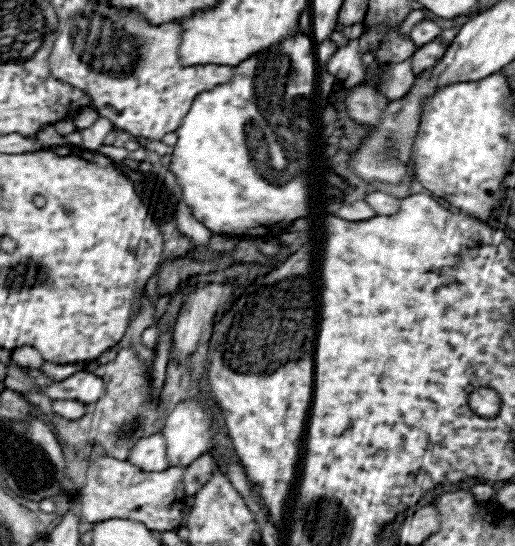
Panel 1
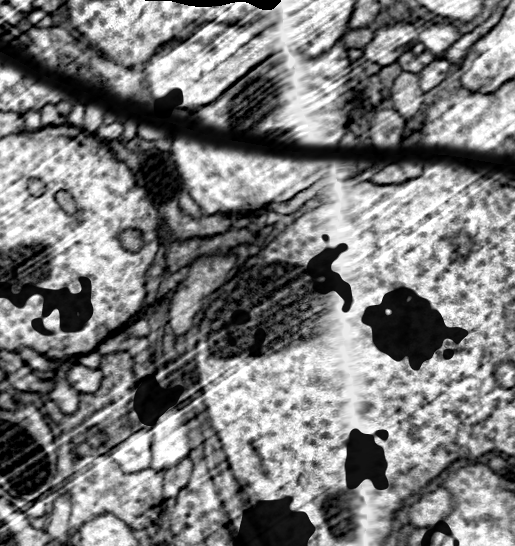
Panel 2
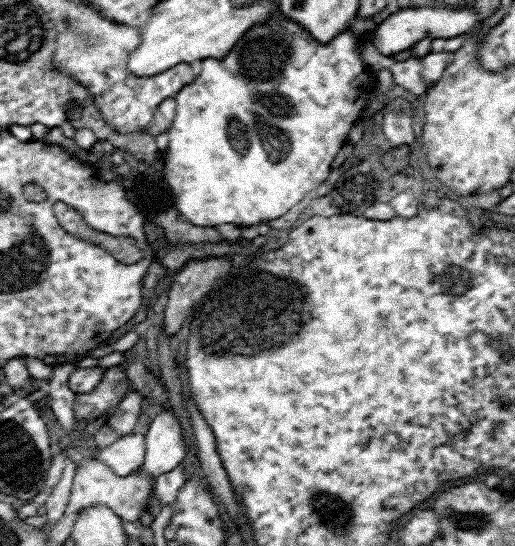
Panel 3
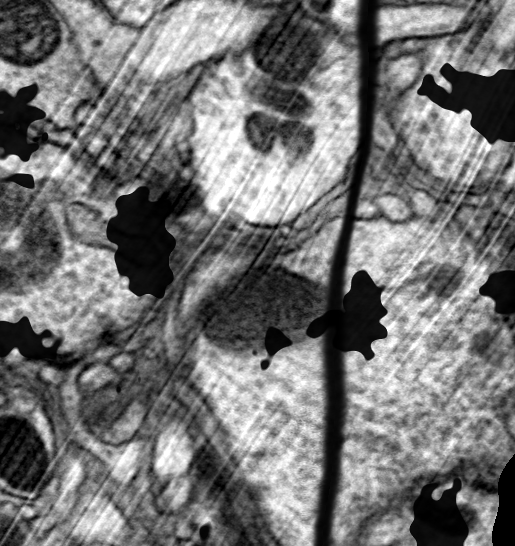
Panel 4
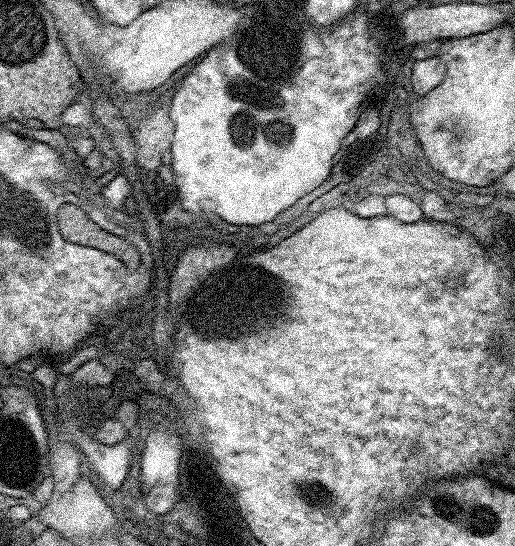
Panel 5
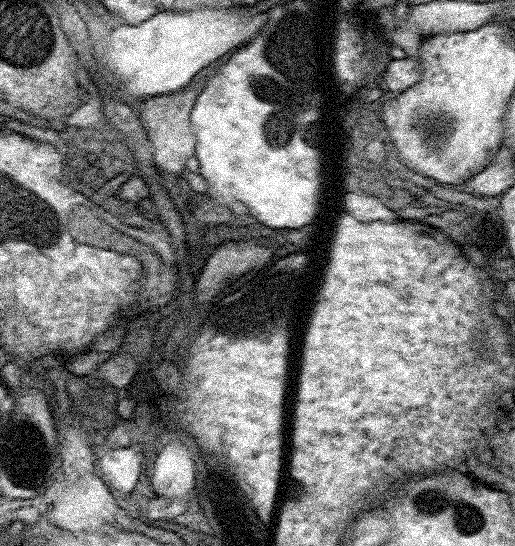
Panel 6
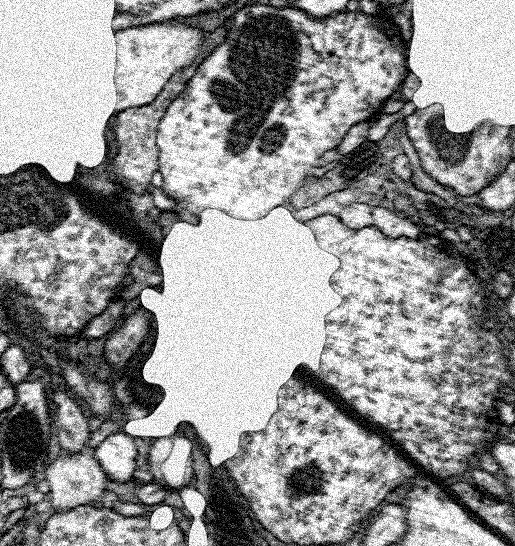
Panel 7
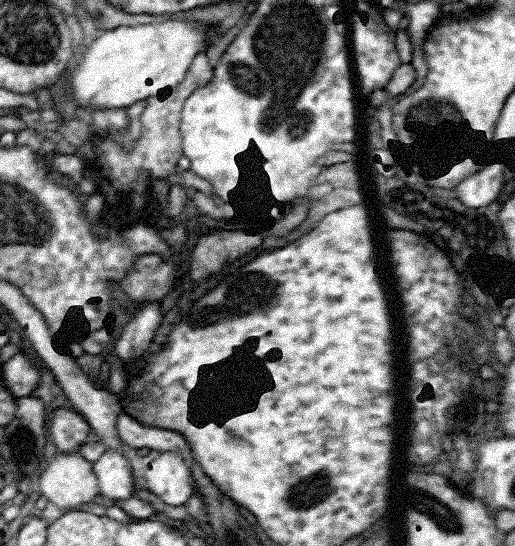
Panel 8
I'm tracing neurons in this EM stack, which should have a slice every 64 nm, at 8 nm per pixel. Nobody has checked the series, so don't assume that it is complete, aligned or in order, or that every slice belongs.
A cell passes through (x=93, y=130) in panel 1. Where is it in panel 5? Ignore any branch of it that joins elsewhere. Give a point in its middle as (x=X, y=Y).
(x=85, y=147)

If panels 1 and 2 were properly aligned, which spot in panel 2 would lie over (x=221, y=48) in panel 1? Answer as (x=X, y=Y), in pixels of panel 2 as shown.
(x=194, y=91)

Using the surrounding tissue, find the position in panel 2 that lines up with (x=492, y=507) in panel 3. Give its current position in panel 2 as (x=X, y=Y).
(x=493, y=486)

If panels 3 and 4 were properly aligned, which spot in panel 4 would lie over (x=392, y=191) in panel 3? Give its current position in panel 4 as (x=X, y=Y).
(x=379, y=190)

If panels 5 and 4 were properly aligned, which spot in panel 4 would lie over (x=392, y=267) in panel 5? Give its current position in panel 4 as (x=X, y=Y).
(x=375, y=266)

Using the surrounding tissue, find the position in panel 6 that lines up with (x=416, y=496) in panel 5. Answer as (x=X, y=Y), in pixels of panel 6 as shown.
(x=398, y=494)

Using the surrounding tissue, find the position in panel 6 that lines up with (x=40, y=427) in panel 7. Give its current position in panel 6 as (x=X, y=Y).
(x=41, y=440)

